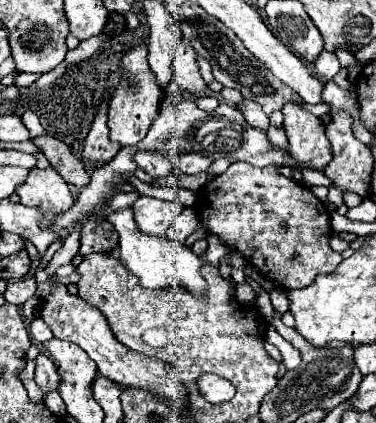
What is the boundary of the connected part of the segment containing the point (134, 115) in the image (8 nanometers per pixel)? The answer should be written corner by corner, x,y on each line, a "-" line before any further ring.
146,45
134,47
130,53
126,53
122,61
122,81
116,93
112,95
108,103
108,127
110,127
110,139
120,145
136,145
144,139
148,133
148,127
152,119
156,119
158,103
162,97
162,89
156,83
156,75
152,75
148,63
146,63
148,49

